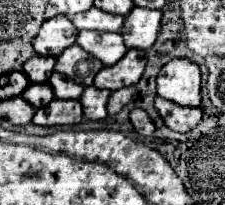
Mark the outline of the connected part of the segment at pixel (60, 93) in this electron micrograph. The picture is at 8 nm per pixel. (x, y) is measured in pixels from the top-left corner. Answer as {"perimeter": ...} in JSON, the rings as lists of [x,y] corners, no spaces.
{"perimeter":[[[56,73],[50,75],[48,83],[50,83],[56,99],[78,99],[78,95],[82,95],[82,91],[84,91],[82,85],[74,83],[70,79],[64,79],[62,75],[56,75]]]}

